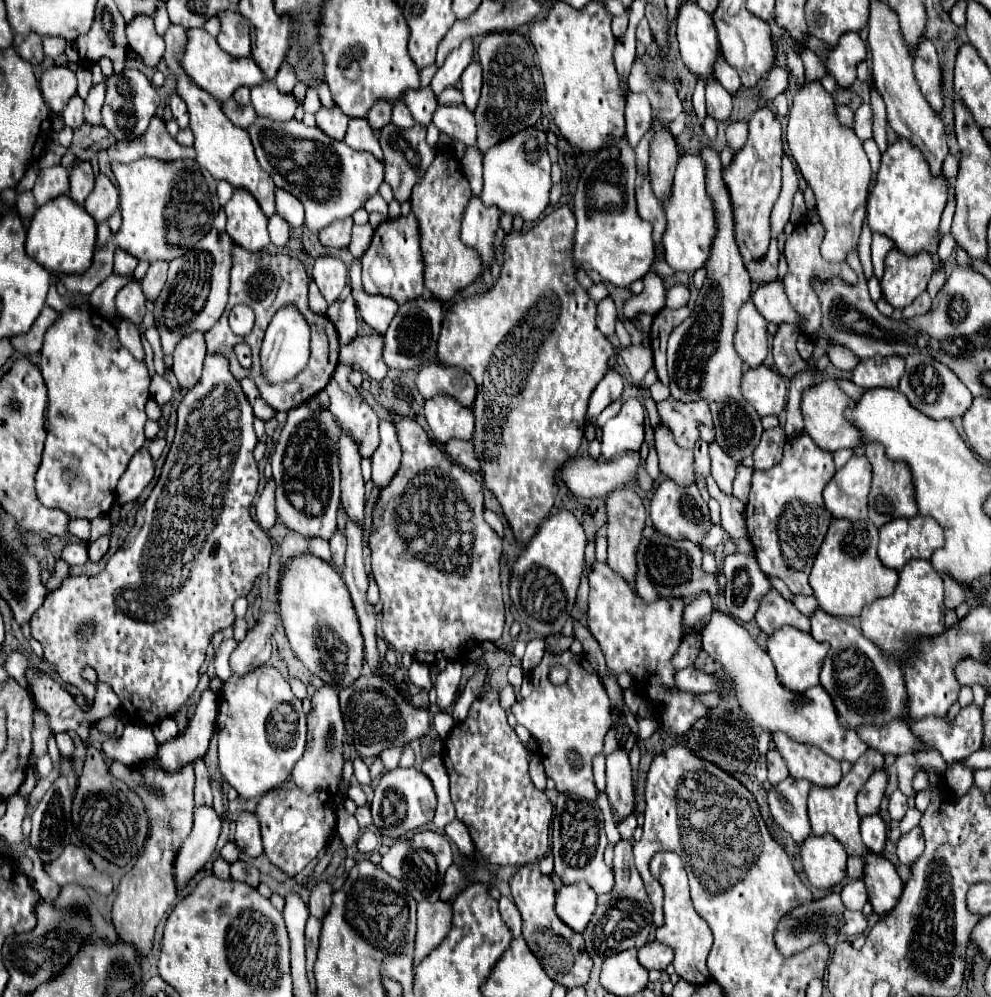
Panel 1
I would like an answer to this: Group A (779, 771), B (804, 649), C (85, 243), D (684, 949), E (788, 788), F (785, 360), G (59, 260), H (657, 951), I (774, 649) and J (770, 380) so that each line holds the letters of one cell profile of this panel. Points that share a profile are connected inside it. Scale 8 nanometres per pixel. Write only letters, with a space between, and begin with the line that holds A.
A
B I
C G
D
E
F
H
J

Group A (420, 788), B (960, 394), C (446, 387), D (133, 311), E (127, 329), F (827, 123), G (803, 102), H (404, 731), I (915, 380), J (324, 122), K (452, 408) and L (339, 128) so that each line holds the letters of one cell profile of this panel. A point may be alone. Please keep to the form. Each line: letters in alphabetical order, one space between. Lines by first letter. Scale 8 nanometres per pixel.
A
B I
C
D
E
F G
H
J L
K

